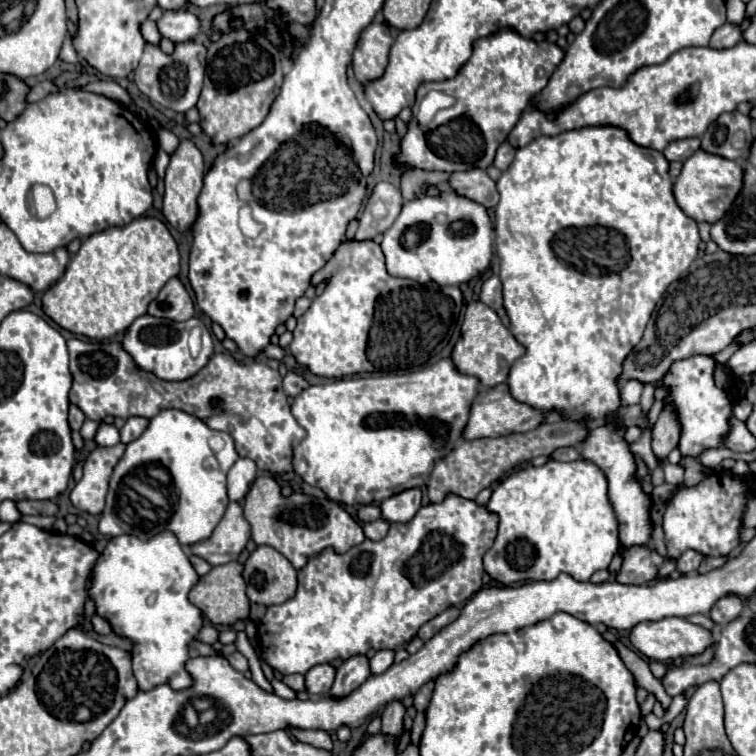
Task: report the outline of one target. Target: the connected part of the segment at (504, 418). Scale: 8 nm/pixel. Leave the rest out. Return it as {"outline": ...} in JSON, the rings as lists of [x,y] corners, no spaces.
{"outline":[[[507,383],[495,385],[491,389],[481,389],[477,399],[473,401],[469,423],[465,427],[463,437],[465,439],[479,439],[479,437],[499,437],[499,435],[509,435],[509,433],[523,433],[535,429],[539,423],[543,423],[551,413],[557,411],[543,411],[543,409],[533,409],[531,405],[519,403],[511,397]]]}

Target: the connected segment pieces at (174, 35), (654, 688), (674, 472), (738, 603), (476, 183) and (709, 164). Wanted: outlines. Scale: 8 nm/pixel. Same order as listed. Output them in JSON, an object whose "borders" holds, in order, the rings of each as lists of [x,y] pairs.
{"borders":[[[[165,11],[157,25],[163,37],[171,39],[173,43],[185,43],[197,37],[201,21],[189,11]]],[[[617,643],[617,645],[615,645],[615,649],[617,649],[619,657],[623,659],[625,667],[633,673],[637,687],[649,689],[649,691],[657,697],[657,701],[663,705],[663,709],[667,711],[667,709],[669,709],[669,705],[671,705],[671,697],[665,693],[665,689],[663,689],[661,681],[659,681],[659,679],[655,679],[655,677],[651,675],[647,661],[643,661],[643,659],[641,659],[641,655],[637,655],[635,651],[627,649],[623,643]]],[[[657,459],[657,465],[661,465],[665,469],[665,479],[667,483],[673,483],[673,485],[681,485],[683,483],[684,469],[681,469],[679,465],[669,465],[667,459]]],[[[727,595],[727,597],[723,597],[723,599],[719,599],[719,601],[715,603],[715,607],[711,609],[709,617],[711,617],[715,623],[719,623],[719,625],[727,625],[729,621],[737,619],[737,617],[743,613],[743,609],[745,609],[745,603],[743,603],[741,597],[737,597],[737,595]]],[[[469,169],[469,171],[451,173],[449,187],[453,193],[461,197],[469,197],[471,201],[477,201],[479,205],[485,205],[485,209],[489,211],[493,211],[493,207],[499,201],[495,181],[487,175],[485,169]]],[[[705,151],[693,153],[681,169],[681,175],[675,179],[675,199],[683,213],[697,223],[707,221],[715,223],[723,219],[723,215],[729,211],[729,205],[733,203],[733,197],[741,191],[741,165],[731,159],[723,159],[717,155],[709,155]]]]}

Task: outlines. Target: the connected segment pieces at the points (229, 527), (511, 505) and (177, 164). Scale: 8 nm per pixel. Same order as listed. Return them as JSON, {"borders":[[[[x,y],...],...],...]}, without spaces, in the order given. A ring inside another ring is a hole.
{"borders":[[[[229,503],[213,535],[205,541],[191,545],[191,553],[203,557],[211,565],[223,565],[235,561],[245,549],[249,539],[251,539],[251,525],[243,517],[241,503]]],[[[549,461],[541,467],[521,469],[493,489],[487,509],[499,517],[499,525],[497,539],[483,563],[485,571],[503,585],[555,579],[559,573],[567,573],[577,581],[589,581],[595,571],[609,567],[619,547],[619,523],[607,495],[607,477],[591,461]]],[[[183,139],[177,147],[177,151],[171,155],[169,167],[165,171],[165,195],[163,195],[163,215],[175,227],[177,231],[189,233],[193,221],[197,219],[197,195],[203,187],[203,155],[193,145],[193,141]]]]}

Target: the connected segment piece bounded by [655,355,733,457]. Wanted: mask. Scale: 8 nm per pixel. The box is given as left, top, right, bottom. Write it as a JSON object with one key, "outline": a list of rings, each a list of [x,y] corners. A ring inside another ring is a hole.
{"outline":[[[695,355],[683,361],[673,363],[669,373],[657,381],[657,387],[667,387],[671,391],[669,403],[679,413],[681,419],[681,441],[679,449],[681,455],[693,455],[699,457],[709,447],[723,447],[721,439],[729,433],[729,415],[733,415],[733,403],[727,397],[727,391],[715,387],[713,383],[713,369],[715,361],[707,355]]]}

